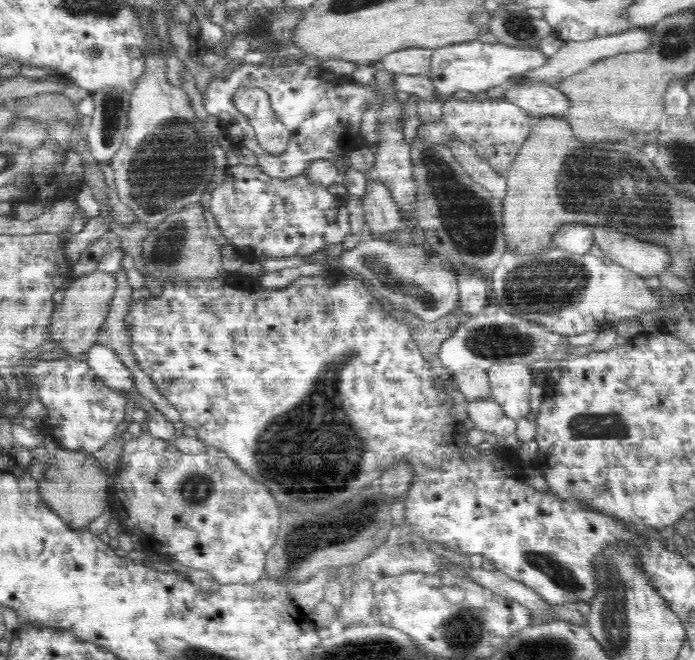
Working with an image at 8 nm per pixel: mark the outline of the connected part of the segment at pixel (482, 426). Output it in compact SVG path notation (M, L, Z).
M480 398L466 404L468 416L476 430L496 434L499 441L506 435L514 434L516 420L504 414L502 407L493 398Z

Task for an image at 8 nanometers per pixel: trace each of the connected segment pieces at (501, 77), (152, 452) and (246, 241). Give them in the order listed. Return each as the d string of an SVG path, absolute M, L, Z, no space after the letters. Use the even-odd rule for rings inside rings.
M476 39L436 49L432 54L428 76L434 83L437 98L444 99L444 96L458 90L486 92L493 86L505 86L529 70L544 66L547 60L541 49L513 48L501 43L483 44Z
M145 431L140 434L139 437L135 439L132 438L132 440L124 444L119 472L112 482L114 483L114 496L118 498L118 502L120 502L120 506L122 506L122 529L129 535L134 534L134 536L138 536L140 548L149 553L149 555L152 556L150 552L156 552L156 556L152 556L152 558L156 558L160 554L172 556L184 566L209 572L214 577L214 580L221 585L252 584L252 582L258 582L258 580L264 576L266 556L268 550L270 550L277 541L276 538L278 538L280 531L280 514L285 510L281 506L281 503L272 497L272 494L266 486L263 486L254 478L247 476L244 470L242 470L232 458L227 457L218 460L218 458L209 456L207 453L198 453L196 455L183 454L171 441L154 438L150 436L150 433Z
M239 163L227 166L224 180L213 189L211 195L210 212L226 236L228 244L245 251L252 259L309 257L332 244L342 244L344 238L352 234L348 207L344 205L345 196L336 197L336 194L330 194L326 186L311 182L303 174L279 179L266 174L258 165L252 167Z

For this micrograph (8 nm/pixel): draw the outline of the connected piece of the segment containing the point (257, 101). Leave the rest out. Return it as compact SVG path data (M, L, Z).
M242 87L233 96L234 106L255 131L256 149L278 155L287 149L289 130L278 121L268 93L258 87Z

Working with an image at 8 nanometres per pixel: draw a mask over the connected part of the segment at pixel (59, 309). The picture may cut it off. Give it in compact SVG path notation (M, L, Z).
M96 271L80 277L64 288L63 299L54 307L49 322L48 341L56 342L55 350L64 350L65 358L78 360L96 342L109 312L108 305L116 292L116 278L109 272Z

